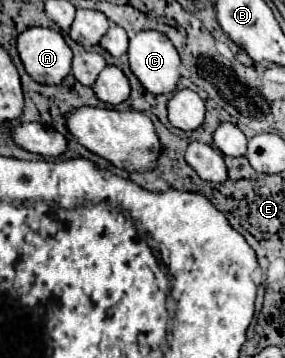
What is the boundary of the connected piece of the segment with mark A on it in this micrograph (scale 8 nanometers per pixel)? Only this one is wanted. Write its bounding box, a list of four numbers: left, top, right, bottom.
[16,28,72,84]

